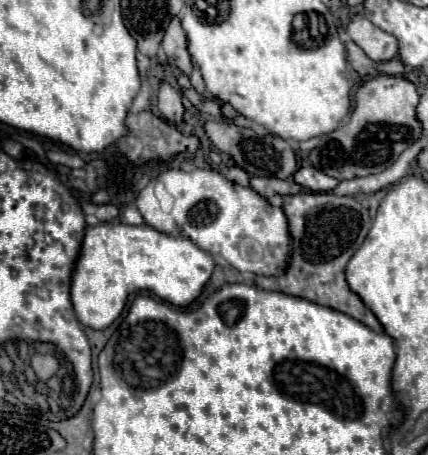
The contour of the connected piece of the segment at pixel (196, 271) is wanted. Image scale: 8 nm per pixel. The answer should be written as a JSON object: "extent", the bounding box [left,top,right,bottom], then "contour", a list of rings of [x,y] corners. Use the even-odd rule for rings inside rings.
{"extent":[70,223,216,329],"contour":[[[126,223],[94,225],[94,227],[86,229],[80,257],[76,261],[76,271],[72,275],[70,293],[72,293],[74,311],[84,325],[88,325],[92,329],[106,329],[122,313],[128,295],[134,291],[150,291],[176,307],[188,307],[202,295],[206,283],[210,281],[210,277],[214,273],[214,265],[216,265],[216,261],[212,259],[212,255],[206,253],[204,249],[200,249],[188,237],[172,237],[172,235],[160,233],[148,225],[142,225],[142,227],[132,227]]]}

